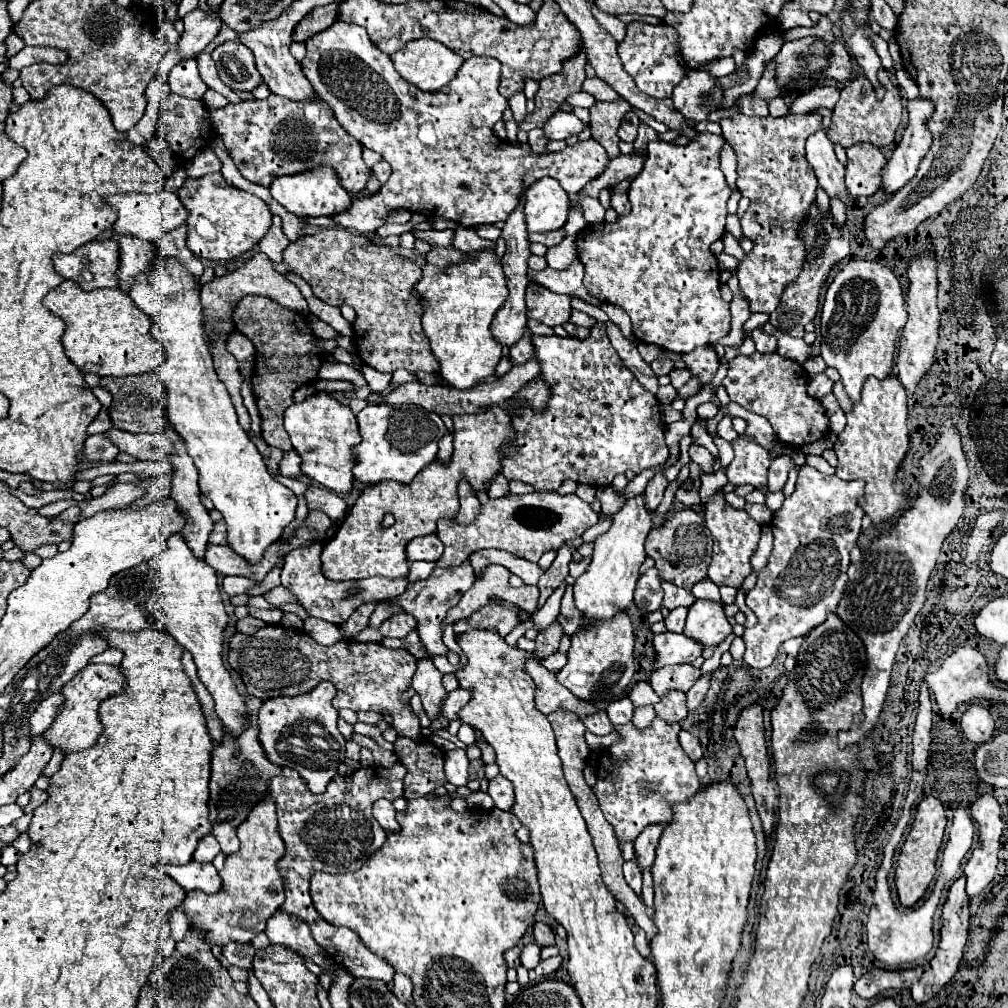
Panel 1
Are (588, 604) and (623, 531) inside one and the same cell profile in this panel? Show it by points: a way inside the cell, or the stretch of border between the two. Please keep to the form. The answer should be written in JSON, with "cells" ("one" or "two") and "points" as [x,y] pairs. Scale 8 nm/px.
{"cells":"one","points":[[606,567]]}

